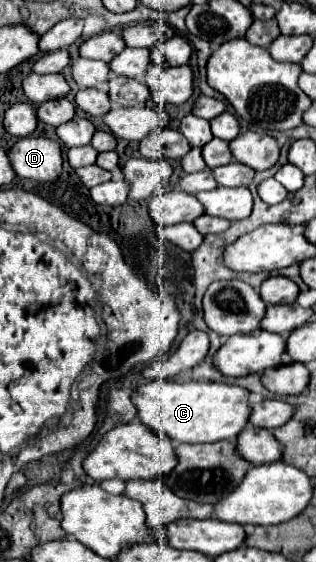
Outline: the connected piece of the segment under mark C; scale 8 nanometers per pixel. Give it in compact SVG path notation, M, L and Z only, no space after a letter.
M149 381L147 385L141 385L131 399L139 409L139 419L161 437L171 437L173 443L231 441L249 425L251 415L249 391L227 383Z

